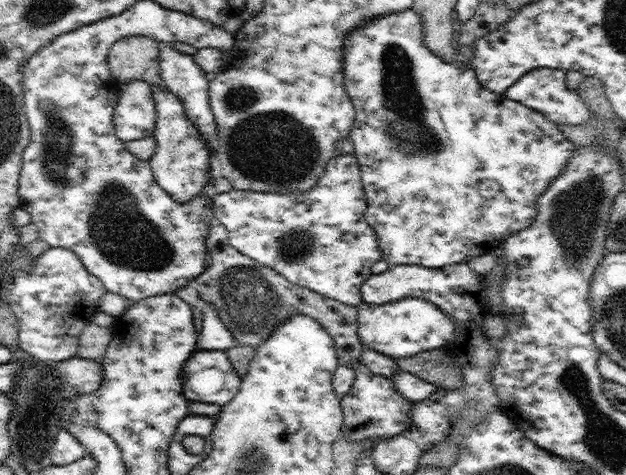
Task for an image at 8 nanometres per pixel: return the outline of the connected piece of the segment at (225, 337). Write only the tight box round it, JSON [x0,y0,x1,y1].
[197,303,236,351]

